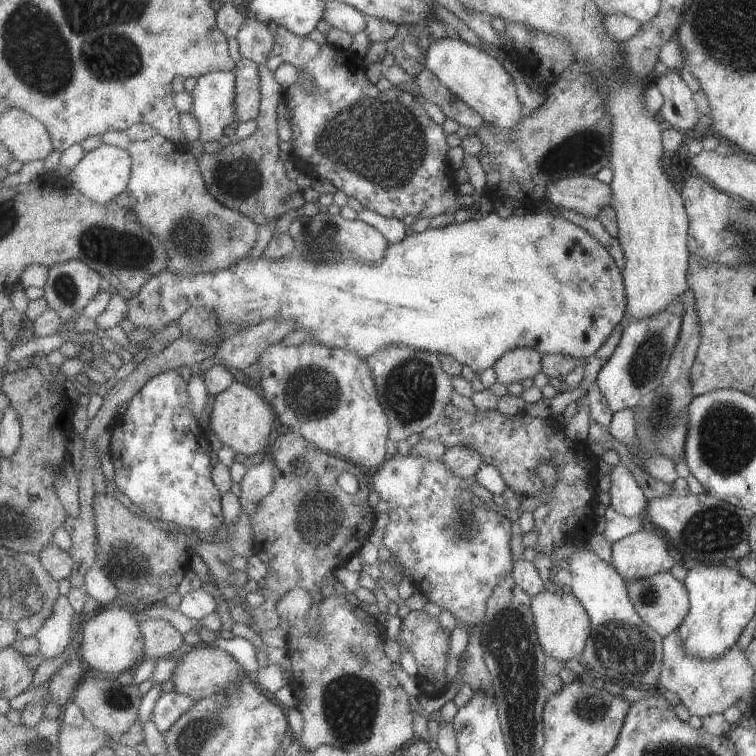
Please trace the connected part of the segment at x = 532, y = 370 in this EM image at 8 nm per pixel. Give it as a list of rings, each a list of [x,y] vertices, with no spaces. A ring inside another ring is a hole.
[[[519,348],[502,354],[494,363],[493,370],[499,384],[507,386],[533,378],[541,370],[542,355],[535,349]]]

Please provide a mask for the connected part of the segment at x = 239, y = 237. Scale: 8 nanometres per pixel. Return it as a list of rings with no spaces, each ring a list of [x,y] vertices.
[[[157,134],[150,139],[134,140],[128,151],[132,154],[133,160],[132,177],[126,191],[129,204],[137,214],[139,222],[161,238],[169,255],[167,269],[183,276],[199,276],[205,272],[227,270],[235,262],[241,262],[241,258],[247,258],[251,254],[257,242],[259,225],[241,211],[222,205],[213,196],[201,172],[200,162],[189,152],[189,148]]]

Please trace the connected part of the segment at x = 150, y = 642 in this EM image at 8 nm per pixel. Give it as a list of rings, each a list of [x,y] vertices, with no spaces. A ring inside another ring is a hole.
[[[146,619],[141,625],[141,632],[145,637],[145,659],[159,660],[177,657],[179,648],[183,648],[183,633],[181,633],[171,622],[164,619]]]

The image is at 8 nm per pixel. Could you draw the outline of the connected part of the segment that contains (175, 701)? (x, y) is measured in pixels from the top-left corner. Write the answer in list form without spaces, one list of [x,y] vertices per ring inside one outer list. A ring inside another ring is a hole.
[[[175,690],[165,693],[159,698],[159,702],[157,702],[155,710],[153,710],[151,722],[155,724],[161,734],[165,734],[167,730],[173,728],[173,724],[175,724],[183,714],[191,710],[195,702],[196,700]]]

